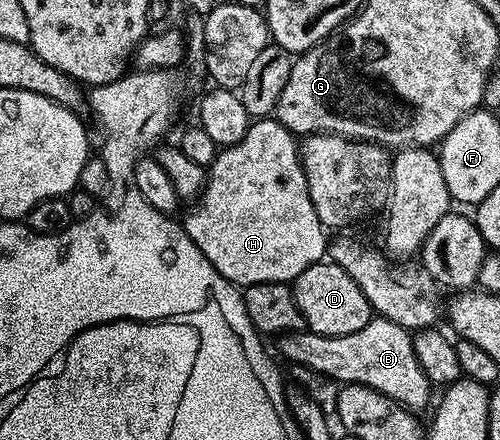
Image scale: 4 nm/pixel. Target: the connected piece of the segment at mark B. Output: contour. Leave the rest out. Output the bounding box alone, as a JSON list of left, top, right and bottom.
[277,315,432,411]

